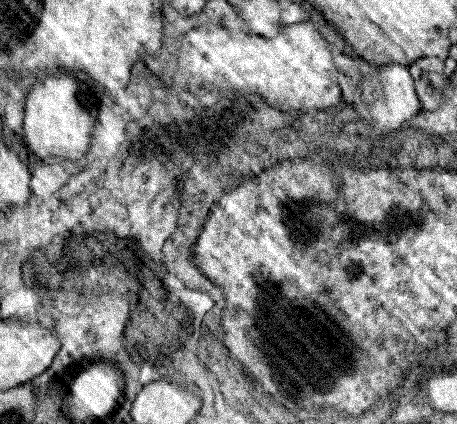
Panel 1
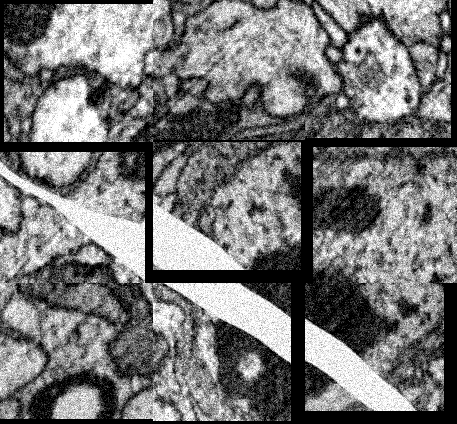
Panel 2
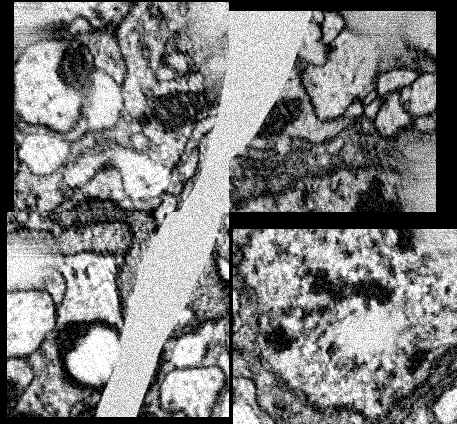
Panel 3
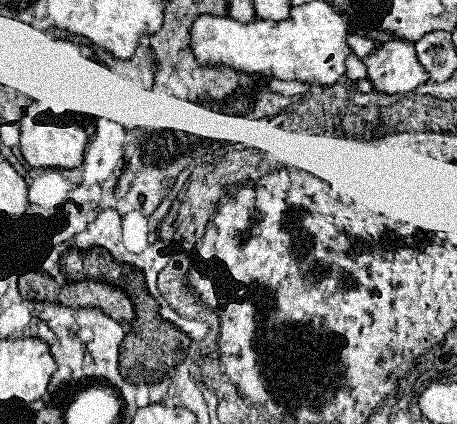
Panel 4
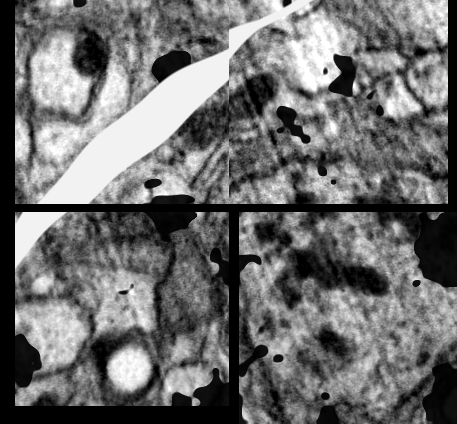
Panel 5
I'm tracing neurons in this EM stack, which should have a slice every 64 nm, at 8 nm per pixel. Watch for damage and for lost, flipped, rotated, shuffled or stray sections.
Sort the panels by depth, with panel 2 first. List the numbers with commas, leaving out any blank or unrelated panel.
2, 1, 4, 5, 3

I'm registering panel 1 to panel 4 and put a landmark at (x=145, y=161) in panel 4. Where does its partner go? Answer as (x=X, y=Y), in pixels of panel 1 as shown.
(x=148, y=146)

